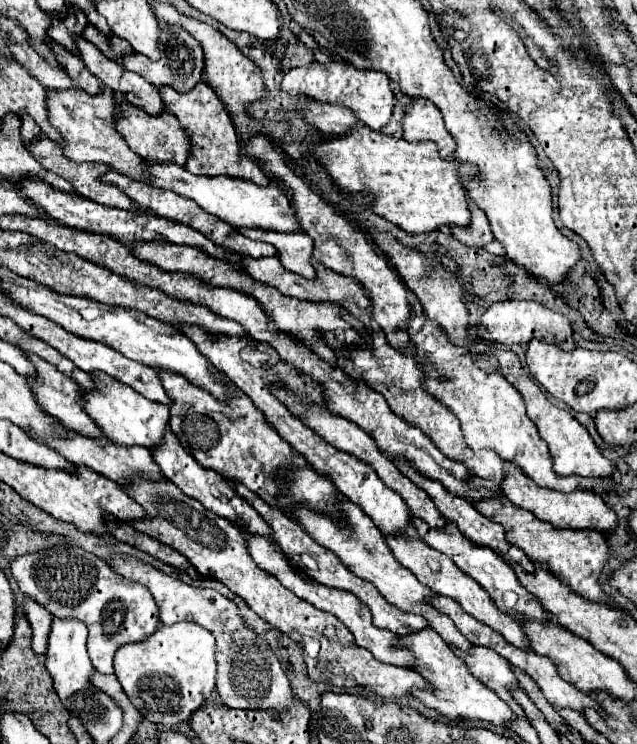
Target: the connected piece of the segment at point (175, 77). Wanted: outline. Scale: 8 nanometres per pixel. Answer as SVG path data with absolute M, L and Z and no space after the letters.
M160 23L160 29L162 29L162 35L160 35L160 41L164 45L164 55L158 59L158 61L152 61L144 55L130 55L126 59L122 59L122 65L128 69L128 71L134 71L138 75L142 75L144 79L148 79L154 87L172 87L176 89L178 93L186 93L190 91L192 87L196 87L196 83L200 83L204 79L202 75L202 69L204 69L204 59L202 59L202 51L196 49L196 47L188 47L184 43L198 43L188 31L184 31L182 27L170 27L166 23Z

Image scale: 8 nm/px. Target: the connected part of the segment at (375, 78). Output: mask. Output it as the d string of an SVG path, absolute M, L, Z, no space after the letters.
M312 61L308 65L290 69L282 79L282 89L288 91L290 95L304 93L322 103L344 105L352 109L356 117L374 131L380 131L384 125L388 125L394 109L394 91L390 87L388 75L374 69L356 69L352 63L346 61L332 61L332 63Z

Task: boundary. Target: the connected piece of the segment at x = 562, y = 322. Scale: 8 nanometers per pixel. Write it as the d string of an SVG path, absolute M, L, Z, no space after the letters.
M498 301L498 303L494 303L478 321L478 335L486 341L496 341L502 345L512 345L512 343L522 345L532 339L546 337L546 339L556 341L566 351L576 349L576 343L572 339L570 321L564 315L560 315L536 301Z

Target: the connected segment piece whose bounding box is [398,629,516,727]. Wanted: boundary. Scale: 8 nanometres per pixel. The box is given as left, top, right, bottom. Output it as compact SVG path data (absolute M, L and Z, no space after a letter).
M424 629L412 635L398 637L398 643L402 647L408 647L416 655L414 669L434 687L434 691L416 693L416 699L420 699L426 707L438 711L440 715L452 721L458 721L458 719L488 721L496 727L508 727L508 721L516 719L516 715L508 709L508 705L468 671L468 665L460 661L458 655L454 655L454 649L448 643L444 643L444 639L434 629Z

